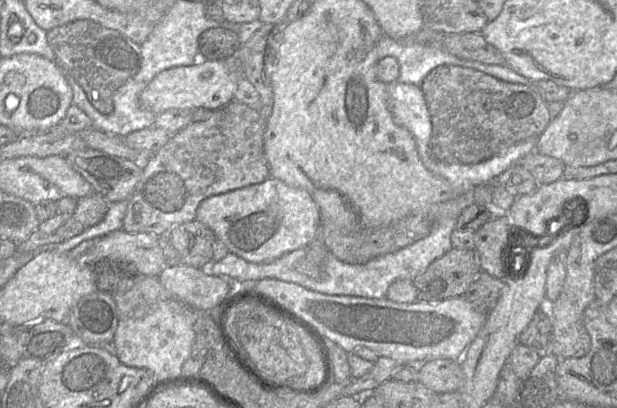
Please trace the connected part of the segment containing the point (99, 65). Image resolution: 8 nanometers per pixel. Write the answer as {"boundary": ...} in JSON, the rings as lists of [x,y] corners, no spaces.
{"boundary":[[[76,20],[49,30],[47,42],[60,69],[82,87],[89,102],[103,114],[113,111],[113,93],[135,76],[141,65],[139,44],[91,20]]]}

